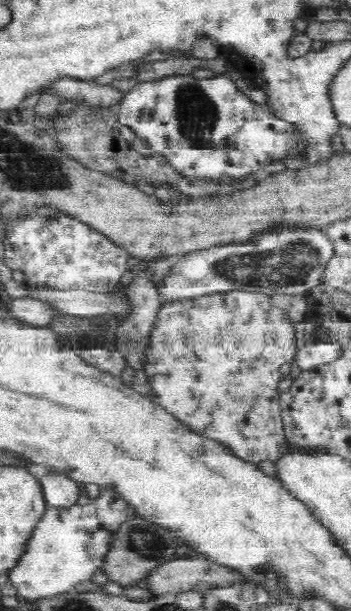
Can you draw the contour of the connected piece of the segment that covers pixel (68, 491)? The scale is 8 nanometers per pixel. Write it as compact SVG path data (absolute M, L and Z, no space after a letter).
M48 469L48 471L49 473L43 475L43 478L40 480L48 505L69 507L69 505L77 503L82 484L73 481L65 473L57 473L53 469Z

